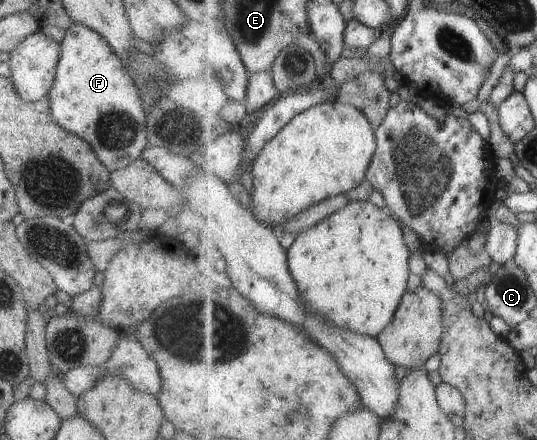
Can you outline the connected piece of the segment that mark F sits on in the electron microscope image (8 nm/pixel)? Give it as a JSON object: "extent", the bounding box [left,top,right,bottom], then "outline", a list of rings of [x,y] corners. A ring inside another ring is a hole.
{"extent":[47,23,148,173],"outline":[[[72,23],[67,28],[59,46],[59,60],[53,85],[47,94],[53,121],[67,133],[71,132],[74,136],[85,140],[95,152],[97,160],[103,164],[104,168],[107,168],[109,173],[125,168],[127,164],[140,158],[143,148],[148,146],[146,142],[147,113],[141,104],[139,92],[133,84],[131,75],[107,46],[107,42],[97,32],[81,24]]]}

